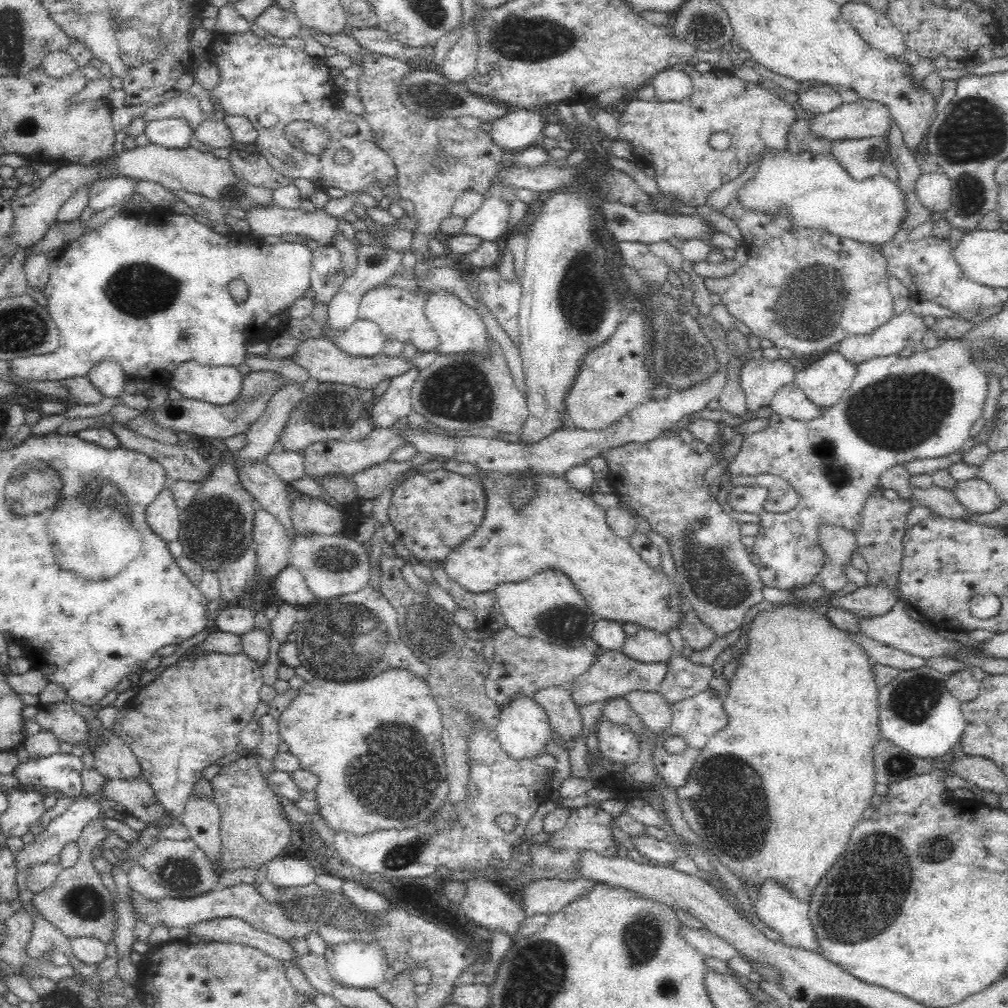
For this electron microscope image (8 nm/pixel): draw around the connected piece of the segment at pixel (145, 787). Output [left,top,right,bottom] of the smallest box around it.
[100,776,164,824]

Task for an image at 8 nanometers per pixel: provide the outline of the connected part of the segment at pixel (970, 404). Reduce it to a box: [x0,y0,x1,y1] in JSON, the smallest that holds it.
[716,338,988,591]

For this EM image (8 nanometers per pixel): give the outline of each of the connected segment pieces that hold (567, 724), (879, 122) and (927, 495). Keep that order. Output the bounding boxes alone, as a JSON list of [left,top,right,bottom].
[[533,686,582,738],[811,98,892,141],[911,486,979,523]]

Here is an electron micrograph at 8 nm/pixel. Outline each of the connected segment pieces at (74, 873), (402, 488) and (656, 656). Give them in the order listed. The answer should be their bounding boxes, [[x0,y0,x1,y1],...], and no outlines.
[[31,817,117,944],[388,470,486,564],[621,628,672,663]]

